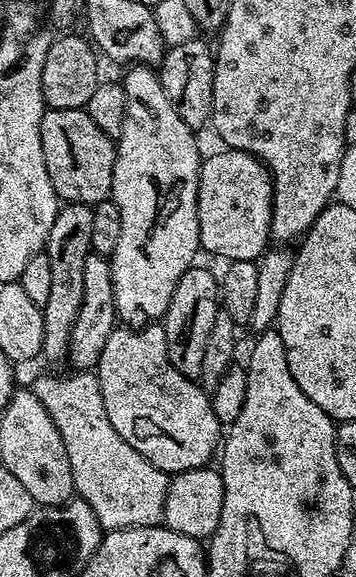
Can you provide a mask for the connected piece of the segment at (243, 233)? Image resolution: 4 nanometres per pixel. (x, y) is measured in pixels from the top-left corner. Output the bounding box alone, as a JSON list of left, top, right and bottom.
[197,149,273,263]

